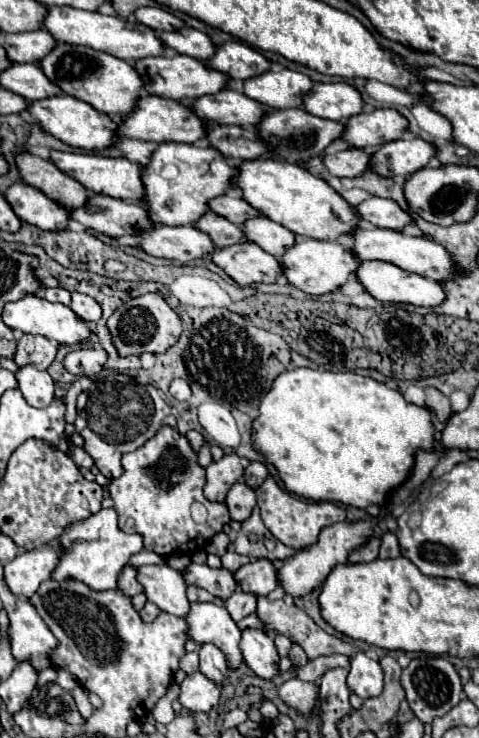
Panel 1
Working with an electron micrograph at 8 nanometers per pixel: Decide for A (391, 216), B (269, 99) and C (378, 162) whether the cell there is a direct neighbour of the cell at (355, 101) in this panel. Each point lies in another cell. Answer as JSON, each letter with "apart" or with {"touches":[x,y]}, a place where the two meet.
{"A":"apart","B":{"touches":[306,94]},"C":"apart"}

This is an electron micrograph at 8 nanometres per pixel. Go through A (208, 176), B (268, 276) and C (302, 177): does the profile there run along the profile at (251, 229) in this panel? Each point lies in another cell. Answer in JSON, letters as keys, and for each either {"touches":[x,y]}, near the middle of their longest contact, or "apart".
{"A":"apart","B":{"touches":[261,248]},"C":{"touches":[275,222]}}

